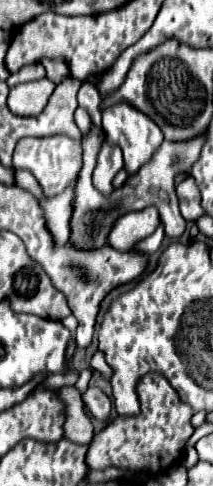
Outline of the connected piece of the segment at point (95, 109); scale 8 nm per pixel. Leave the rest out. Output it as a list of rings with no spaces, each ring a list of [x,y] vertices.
[[[82,83],[77,94],[78,105],[89,112],[95,126],[102,125],[102,112],[100,110],[101,95],[97,87],[91,83]]]

